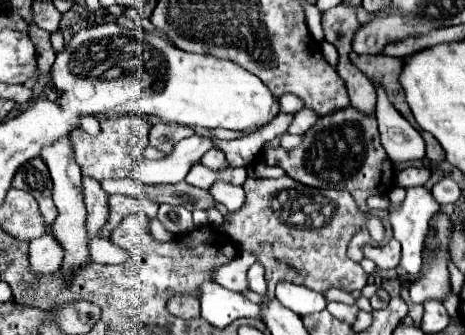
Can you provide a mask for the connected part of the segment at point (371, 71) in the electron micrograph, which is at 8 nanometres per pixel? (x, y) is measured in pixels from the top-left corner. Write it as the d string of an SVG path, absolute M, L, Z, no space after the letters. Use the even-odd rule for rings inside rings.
M352 53L352 63L366 75L366 77L372 77L376 79L378 83L384 85L392 105L404 115L404 117L410 117L410 121L414 119L412 117L412 111L404 99L404 89L400 87L400 71L402 71L402 65L404 65L404 59L402 57L388 57L388 55L356 55Z

